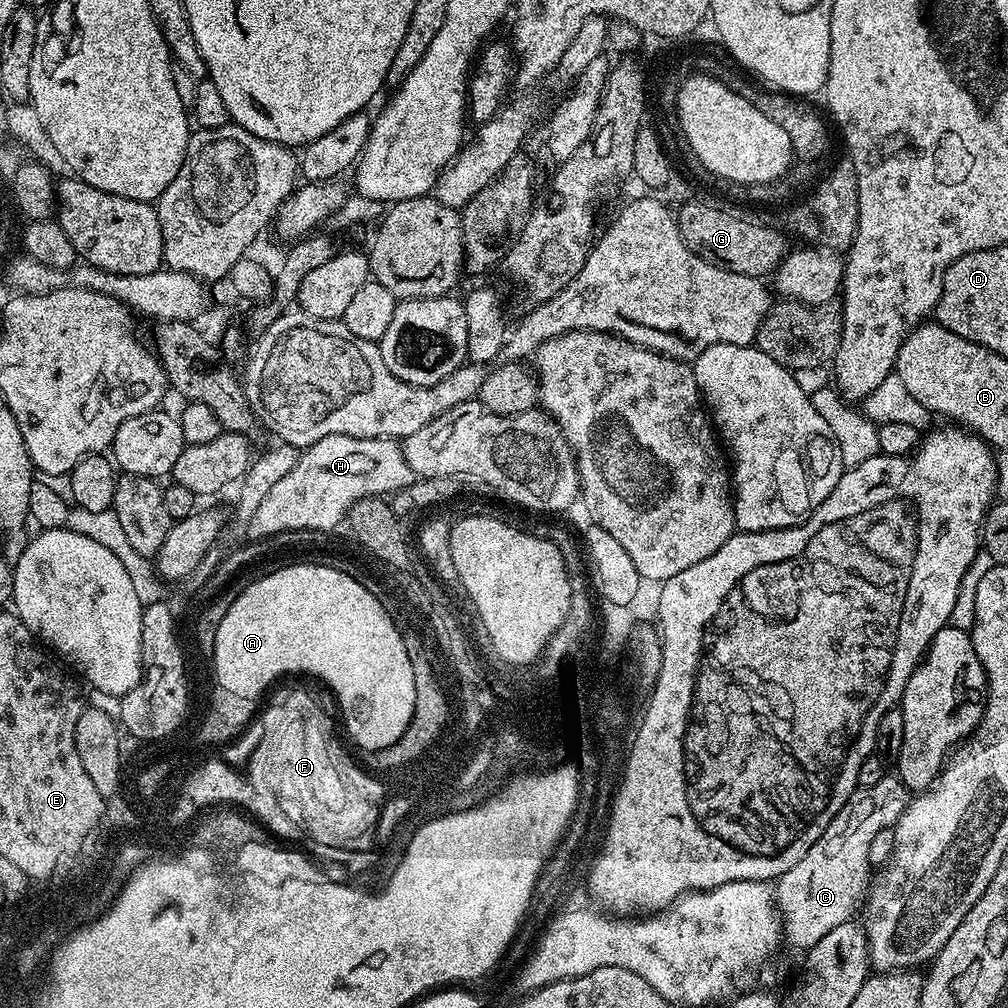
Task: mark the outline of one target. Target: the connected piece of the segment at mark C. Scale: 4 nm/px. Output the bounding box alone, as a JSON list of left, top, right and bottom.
[774,774,909,950]

